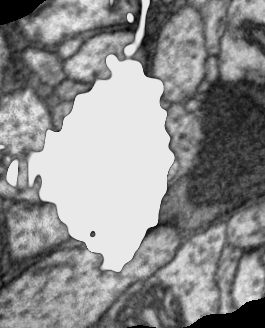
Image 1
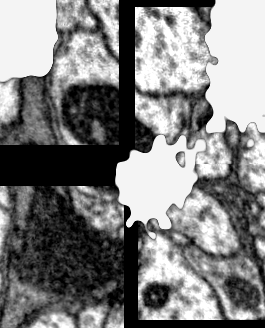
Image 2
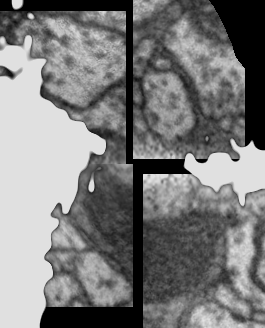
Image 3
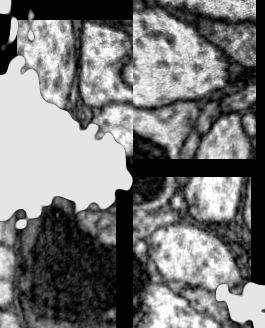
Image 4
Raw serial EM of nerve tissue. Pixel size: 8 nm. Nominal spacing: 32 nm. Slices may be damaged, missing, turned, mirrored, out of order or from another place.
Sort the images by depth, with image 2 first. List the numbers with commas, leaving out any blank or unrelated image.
2, 4, 1, 3

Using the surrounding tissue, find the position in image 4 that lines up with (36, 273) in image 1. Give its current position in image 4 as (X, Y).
(68, 43)

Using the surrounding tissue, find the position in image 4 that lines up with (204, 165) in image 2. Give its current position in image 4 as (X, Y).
(211, 206)

